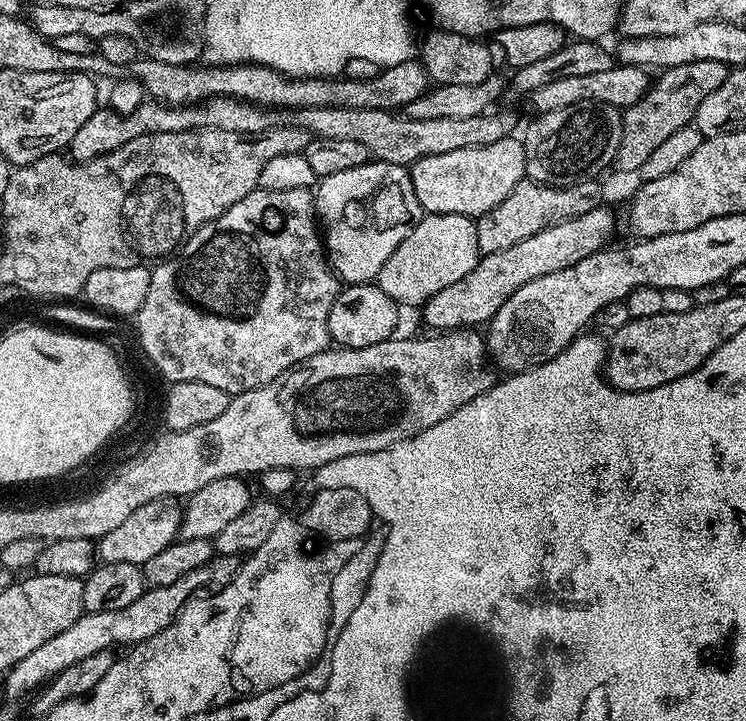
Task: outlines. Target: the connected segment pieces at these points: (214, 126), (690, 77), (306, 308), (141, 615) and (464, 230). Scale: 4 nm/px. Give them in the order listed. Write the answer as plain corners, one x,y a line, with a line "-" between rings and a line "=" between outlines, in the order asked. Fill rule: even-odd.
148,98
133,112
123,114
113,112
108,106
97,107
96,112
90,114
86,122
82,122
78,134
74,134
70,152
73,152
71,155
77,161
83,162
98,158
107,152
113,152
118,146
126,146
126,142
134,138
142,138
142,134
194,132
197,128
255,134
267,132
269,128
291,126
306,130
313,137
322,140
350,138
361,146
366,146
369,157
373,160
411,166
422,158
430,158
434,154
450,154
450,150
490,146
490,142
509,139
513,135
512,120
506,113
496,111
489,110
470,118
418,118
415,120
407,114
395,114
383,108
322,106
321,108
300,107
281,110
279,107
229,98
211,98
187,104
165,104
=
698,60
686,62
682,66
663,69
660,76
651,81
642,98
634,102
634,106
623,109
618,120
618,147
614,152
614,160
622,172
639,172
642,162
650,156
651,151
664,142
674,130
693,123
698,106
702,106
702,98
710,94
710,90
718,90
722,82
726,82
729,65
714,60
=
257,188
256,191
246,194
242,202
234,202
234,206
227,208
217,220
211,220
209,224
202,225
175,255
157,263
152,268
150,286
152,292
149,292
148,303
144,304
142,310
138,310
138,316
134,320
134,326
136,326
134,336
136,340
141,340
144,348
148,348
145,354
148,356
149,365
164,380
173,376
178,378
178,382
206,382
210,386
218,386
218,390
226,390
229,394
249,392
266,386
283,372
310,359
315,352
325,351
330,344
328,311
336,300
336,295
342,290
341,281
333,272
324,251
322,232
318,227
316,201
313,193
306,188
298,190
=
216,554
196,570
190,570
190,574
182,574
178,582
170,582
170,586
148,588
140,595
138,602
130,602
130,606
122,610
84,612
70,627
62,630
62,634
54,634
50,642
42,642
38,650
26,654
26,658
22,658
7,672
3,677
4,696
9,700
19,701
28,691
39,689
63,668
74,666
74,662
82,662
82,658
90,658
90,654
115,649
115,644
131,646
141,644
146,638
154,638
154,634
166,630
176,621
177,614
189,602
197,597
211,596
213,592
220,592
226,586
230,586
241,563
241,557
=
433,212
421,218
408,237
386,258
378,275
378,283
397,305
422,306
431,296
438,294
438,290
446,290
446,286
454,286
458,278
466,278
481,255
473,217

